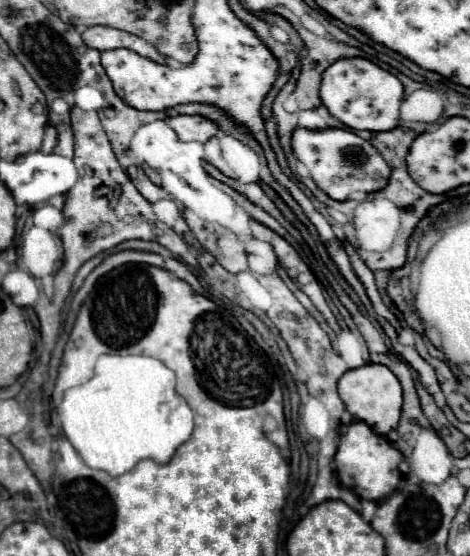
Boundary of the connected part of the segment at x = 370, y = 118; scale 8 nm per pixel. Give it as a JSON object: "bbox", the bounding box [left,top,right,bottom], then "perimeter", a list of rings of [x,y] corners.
{"bbox":[320,58,404,130],"perimeter":[[[340,58],[330,64],[322,74],[320,84],[320,100],[328,108],[328,112],[344,122],[352,130],[390,130],[390,126],[398,124],[398,106],[400,96],[404,94],[402,82],[372,64],[366,58]]]}

